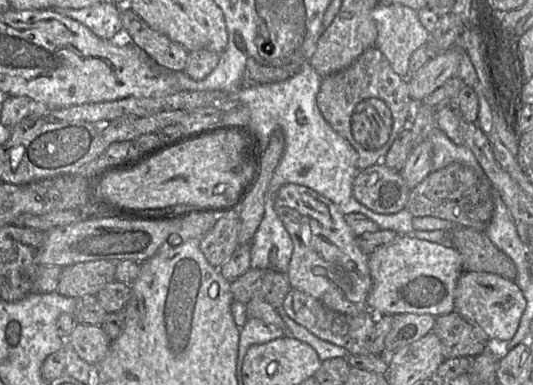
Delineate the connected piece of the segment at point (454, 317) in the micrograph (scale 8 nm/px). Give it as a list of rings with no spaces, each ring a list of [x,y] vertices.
[[[456,311],[436,317],[432,332],[440,339],[445,360],[475,357],[488,349],[490,338]]]

